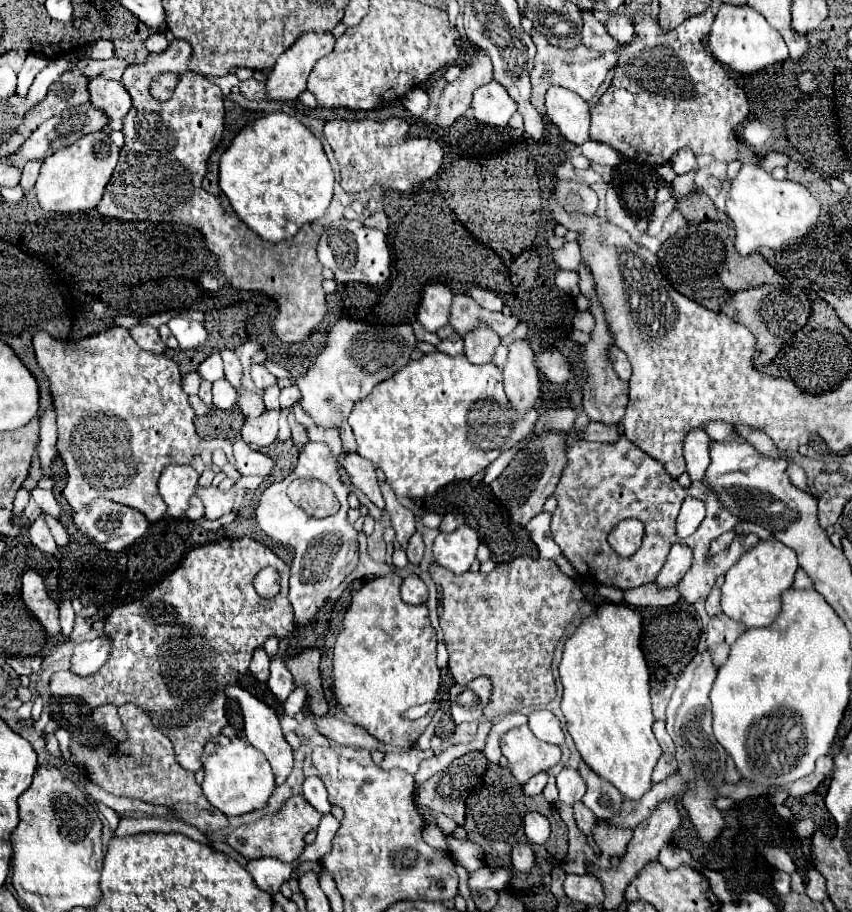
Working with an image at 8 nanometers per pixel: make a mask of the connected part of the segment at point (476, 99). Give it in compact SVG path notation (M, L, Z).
M491 80L489 84L475 90L471 108L473 108L475 120L489 124L489 126L507 126L509 118L517 110L517 104L503 90L503 86Z

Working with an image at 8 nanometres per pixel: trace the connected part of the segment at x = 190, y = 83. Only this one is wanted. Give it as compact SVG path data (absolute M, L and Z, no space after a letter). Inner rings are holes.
M175 40L169 44L169 48L163 54L149 54L149 58L139 66L129 66L127 74L123 74L123 86L133 98L133 108L127 118L123 118L123 134L125 134L125 146L121 148L119 164L113 170L113 176L105 188L105 194L101 202L97 204L97 210L101 216L119 218L119 220L137 220L137 222L179 222L193 226L203 236L207 248L217 256L217 270L215 272L201 272L199 282L205 290L217 292L223 286L231 286L235 290L247 290L247 292L261 292L277 302L279 314L271 320L271 332L287 342L287 344L299 344L309 338L309 334L317 332L321 322L327 316L327 300L325 290L321 286L321 262L317 260L317 242L319 236L313 232L311 224L305 224L295 238L283 240L279 244L263 242L255 232L247 230L247 226L239 220L239 216L231 216L225 212L215 196L203 190L201 182L205 176L205 166L211 150L221 142L223 128L225 128L225 108L223 108L223 92L219 86L211 84L201 74L187 72L187 62L191 58L191 46L183 40ZM161 70L173 70L181 74L179 84L167 102L157 102L149 94L149 82L155 74Z

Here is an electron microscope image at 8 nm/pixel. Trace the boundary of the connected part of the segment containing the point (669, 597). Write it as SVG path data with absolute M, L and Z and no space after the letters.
M655 582L643 584L641 588L633 588L625 592L625 602L629 606L673 606L681 598L677 586L661 588Z

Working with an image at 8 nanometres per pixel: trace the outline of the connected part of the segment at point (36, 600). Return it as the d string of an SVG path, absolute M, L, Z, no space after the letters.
M27 570L23 574L23 602L25 606L39 618L47 634L59 634L59 608L49 598L43 578L35 570Z

